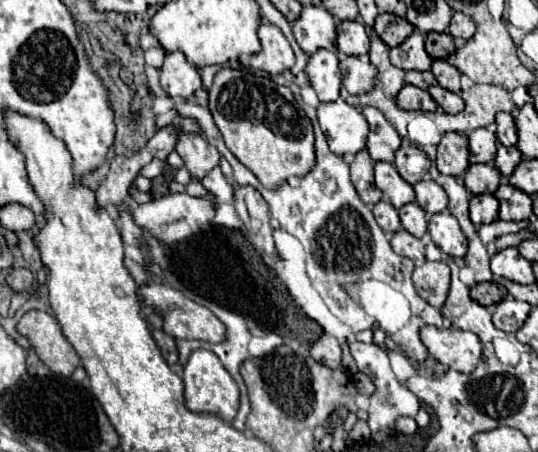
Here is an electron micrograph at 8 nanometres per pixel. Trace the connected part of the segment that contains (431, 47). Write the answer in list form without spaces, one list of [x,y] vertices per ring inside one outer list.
[[[427,33],[425,49],[433,59],[445,59],[455,51],[455,41],[449,33]]]

